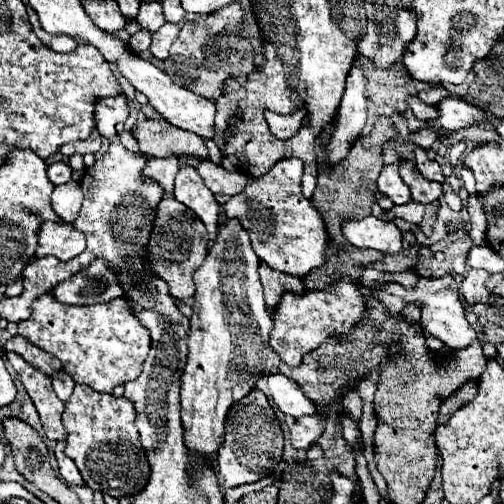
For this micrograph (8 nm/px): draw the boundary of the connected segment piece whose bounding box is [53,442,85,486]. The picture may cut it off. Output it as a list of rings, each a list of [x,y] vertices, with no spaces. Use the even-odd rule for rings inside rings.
[[[57,442],[55,450],[53,450],[53,452],[55,452],[55,458],[57,458],[57,464],[59,464],[59,472],[61,472],[63,480],[65,480],[67,484],[73,484],[73,486],[85,486],[83,476],[79,474],[79,470],[77,470],[75,462],[73,462],[71,458],[67,458],[67,456],[65,456],[63,448],[65,448],[65,442]]]

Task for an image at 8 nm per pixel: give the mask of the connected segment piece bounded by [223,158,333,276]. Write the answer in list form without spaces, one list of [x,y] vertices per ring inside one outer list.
[[[283,158],[267,174],[251,178],[249,188],[231,196],[223,204],[227,218],[237,216],[243,228],[251,234],[257,256],[271,268],[295,276],[305,276],[313,268],[323,266],[333,242],[319,210],[303,196],[301,176],[303,162],[299,158]]]

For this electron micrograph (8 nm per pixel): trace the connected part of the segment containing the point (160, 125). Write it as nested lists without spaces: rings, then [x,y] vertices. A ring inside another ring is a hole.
[[[143,120],[131,130],[131,134],[135,136],[141,154],[149,158],[163,158],[171,152],[179,156],[191,154],[197,158],[207,158],[207,148],[203,140],[197,138],[197,134],[177,130],[165,120]]]

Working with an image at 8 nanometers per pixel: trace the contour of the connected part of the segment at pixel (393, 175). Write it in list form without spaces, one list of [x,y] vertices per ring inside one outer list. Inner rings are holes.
[[[397,162],[383,166],[383,170],[379,174],[379,180],[377,180],[377,188],[379,188],[381,194],[389,196],[395,204],[405,204],[405,202],[411,200],[409,188],[397,172]]]

